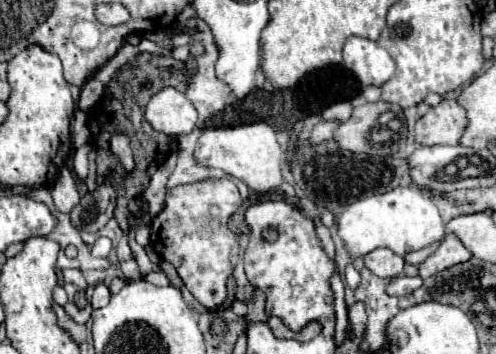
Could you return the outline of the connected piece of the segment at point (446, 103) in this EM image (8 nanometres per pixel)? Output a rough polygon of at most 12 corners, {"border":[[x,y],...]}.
{"border":[[443,100],[415,124],[421,146],[459,144],[465,108]]}

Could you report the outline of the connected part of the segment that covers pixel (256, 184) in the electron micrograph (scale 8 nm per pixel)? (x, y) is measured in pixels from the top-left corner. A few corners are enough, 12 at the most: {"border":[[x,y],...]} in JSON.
{"border":[[267,122],[207,128],[199,164],[255,192],[283,182],[283,152]]}

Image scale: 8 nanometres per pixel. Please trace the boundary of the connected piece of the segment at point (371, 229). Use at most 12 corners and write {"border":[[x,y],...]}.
{"border":[[415,186],[365,194],[337,232],[349,258],[401,256],[443,238],[431,198]]}

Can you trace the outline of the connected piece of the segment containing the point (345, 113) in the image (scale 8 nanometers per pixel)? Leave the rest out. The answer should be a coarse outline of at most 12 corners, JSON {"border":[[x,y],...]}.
{"border":[[335,102],[323,110],[323,120],[349,120],[353,104]]}

